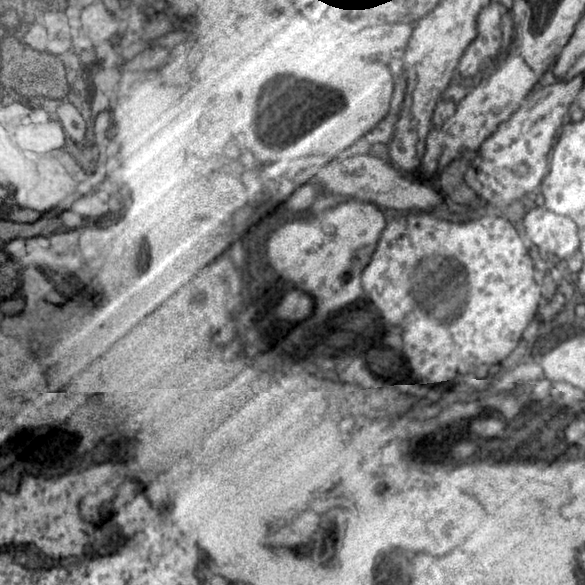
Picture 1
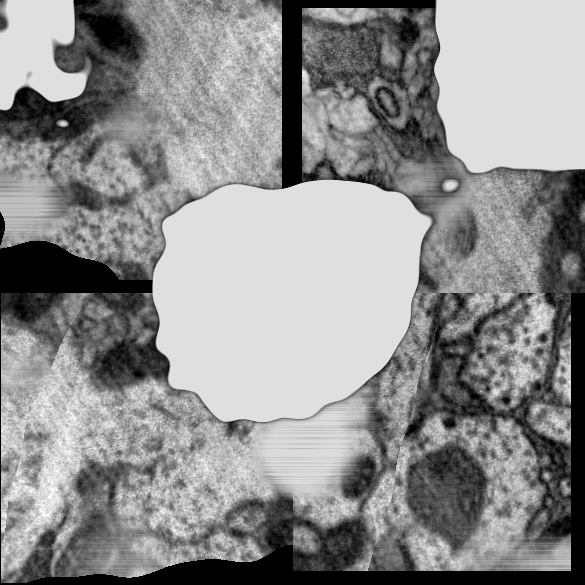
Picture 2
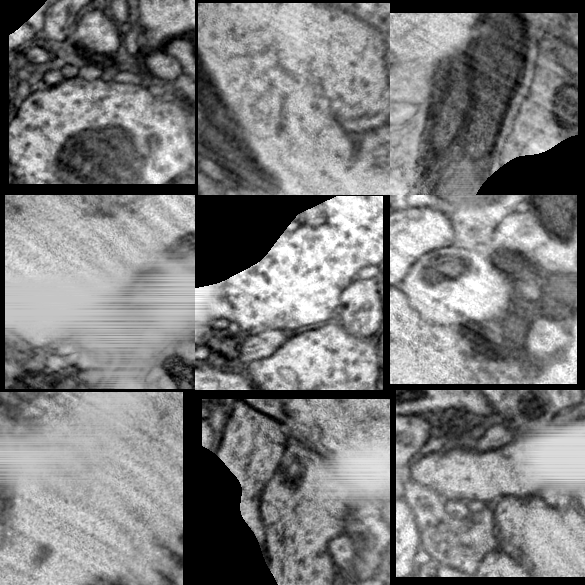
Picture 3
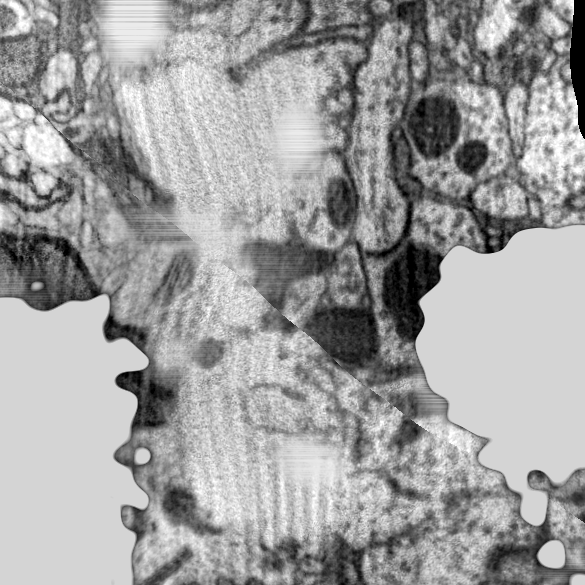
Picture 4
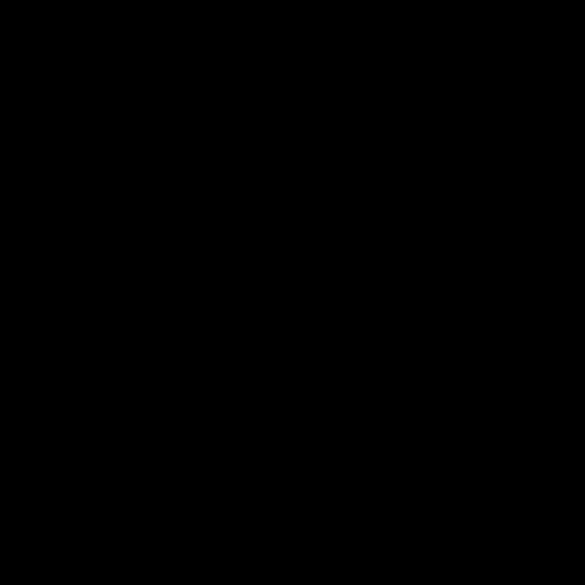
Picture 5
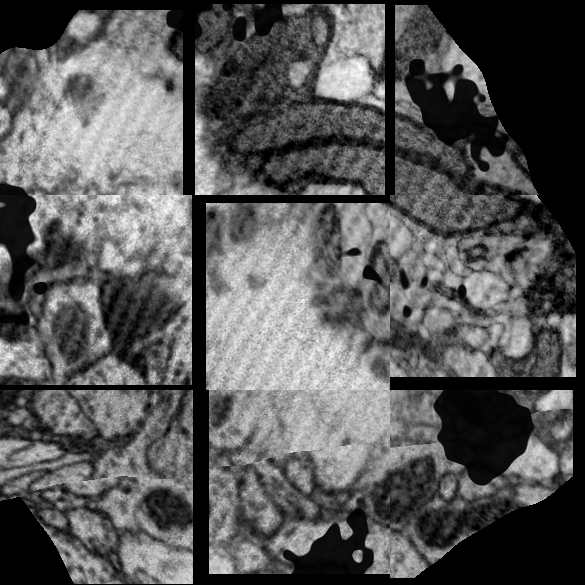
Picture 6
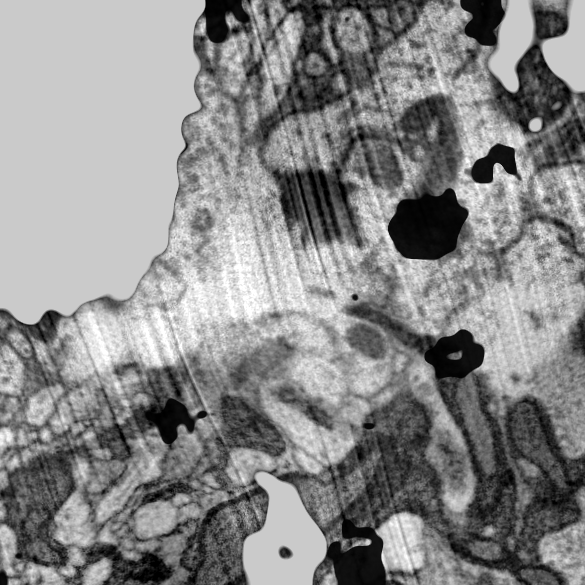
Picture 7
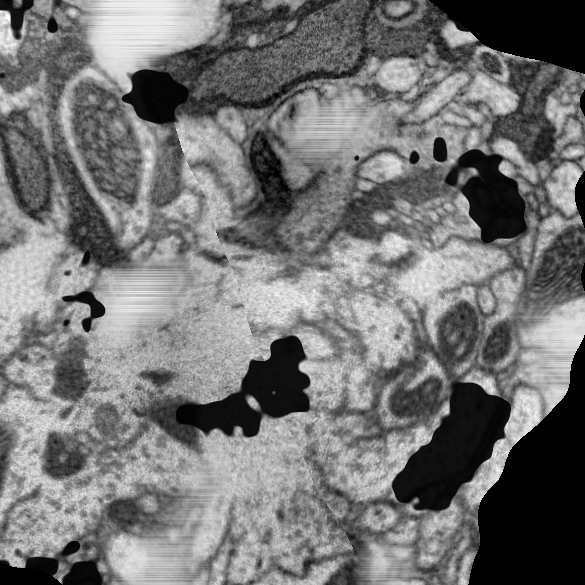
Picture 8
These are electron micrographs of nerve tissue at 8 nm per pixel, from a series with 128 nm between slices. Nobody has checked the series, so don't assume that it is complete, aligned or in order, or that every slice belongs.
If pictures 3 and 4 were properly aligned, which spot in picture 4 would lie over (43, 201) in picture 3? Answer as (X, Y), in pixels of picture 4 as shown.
(241, 140)

